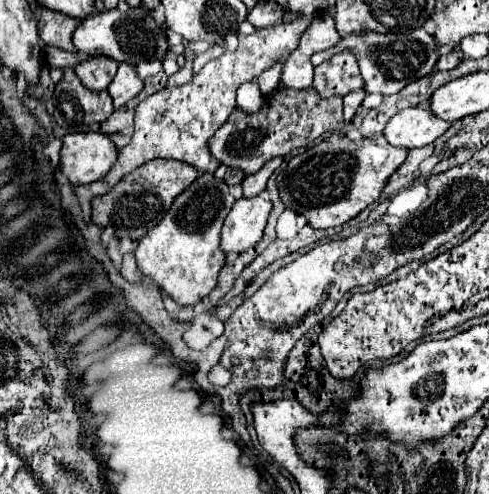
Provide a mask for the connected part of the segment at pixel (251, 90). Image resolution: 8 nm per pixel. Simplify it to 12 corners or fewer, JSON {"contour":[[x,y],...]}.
{"contour":[[255,81],[241,83],[237,107],[257,111],[261,91]]}

